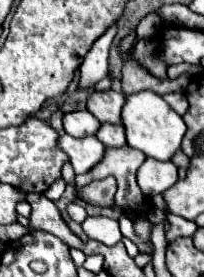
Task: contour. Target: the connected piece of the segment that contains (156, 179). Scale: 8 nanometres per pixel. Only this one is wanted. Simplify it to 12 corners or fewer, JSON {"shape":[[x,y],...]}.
{"shape":[[147,157],[137,171],[143,195],[151,199],[177,181],[171,161]]}

